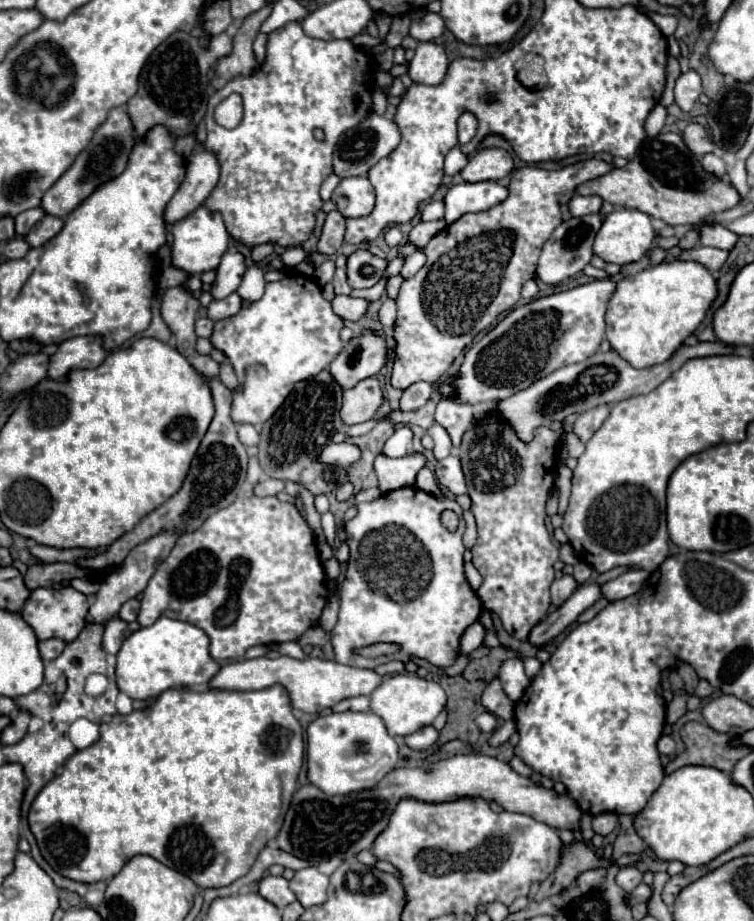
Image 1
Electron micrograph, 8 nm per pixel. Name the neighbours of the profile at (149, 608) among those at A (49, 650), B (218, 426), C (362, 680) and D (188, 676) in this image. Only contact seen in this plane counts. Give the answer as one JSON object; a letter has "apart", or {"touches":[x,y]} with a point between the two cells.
{"A":"apart","B":{"touches":[212,514]},"C":{"touches":[232,661]},"D":{"touches":[195,626]}}

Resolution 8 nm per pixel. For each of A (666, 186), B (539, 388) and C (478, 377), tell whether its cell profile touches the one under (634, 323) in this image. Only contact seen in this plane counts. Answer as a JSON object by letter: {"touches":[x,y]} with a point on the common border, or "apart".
{"A":"apart","B":{"touches":[646,366]},"C":{"touches":[606,310]}}

